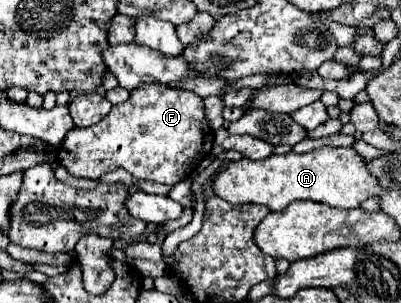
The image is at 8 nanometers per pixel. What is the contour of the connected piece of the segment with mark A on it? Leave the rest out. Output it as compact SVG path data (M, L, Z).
M320 148L306 154L272 154L264 160L240 158L216 174L212 180L212 190L218 198L232 204L262 204L274 212L284 210L294 200L312 200L336 208L358 208L366 198L382 192L382 188L376 184L376 178L364 168L364 158L360 158L352 148Z

